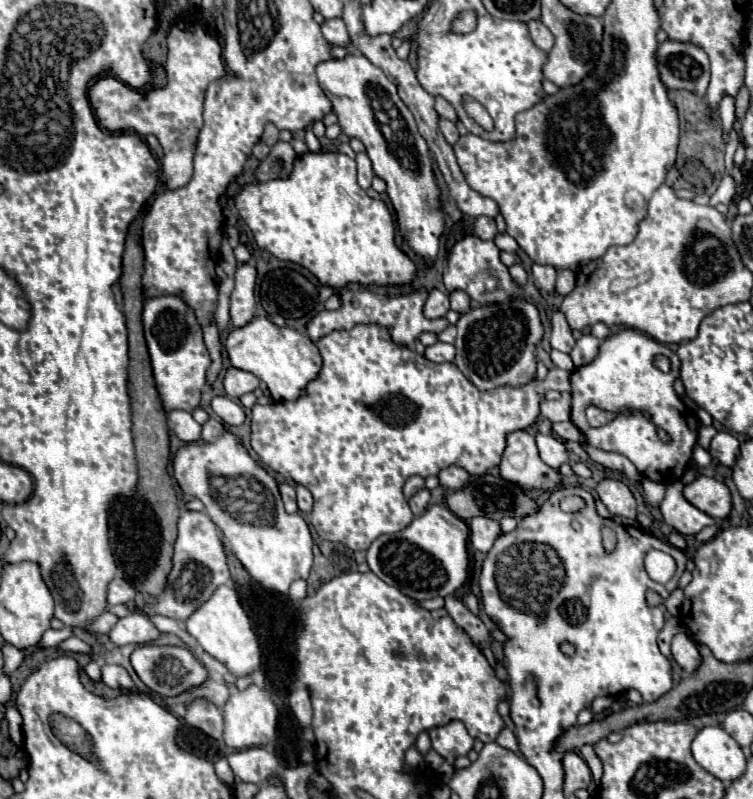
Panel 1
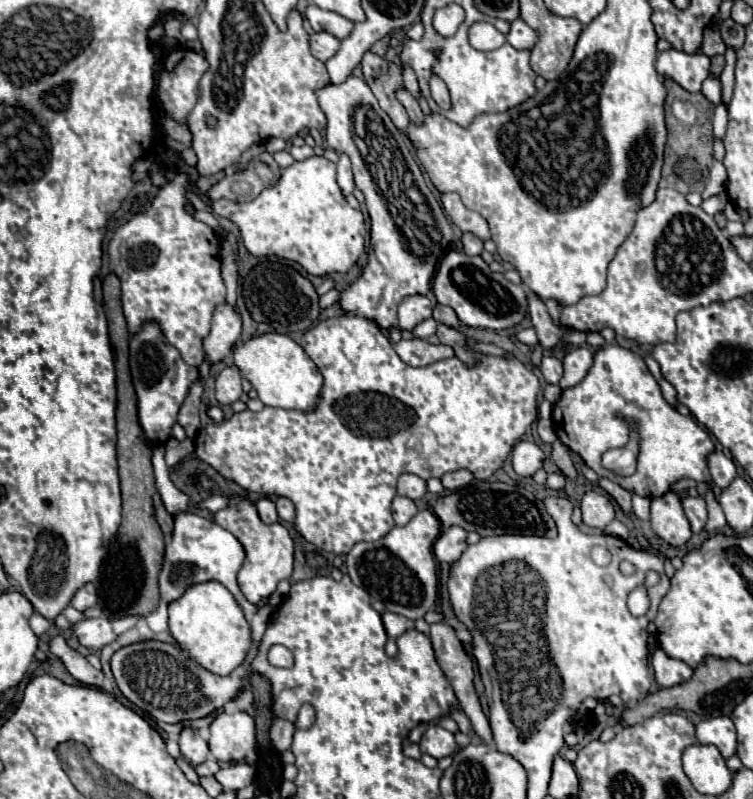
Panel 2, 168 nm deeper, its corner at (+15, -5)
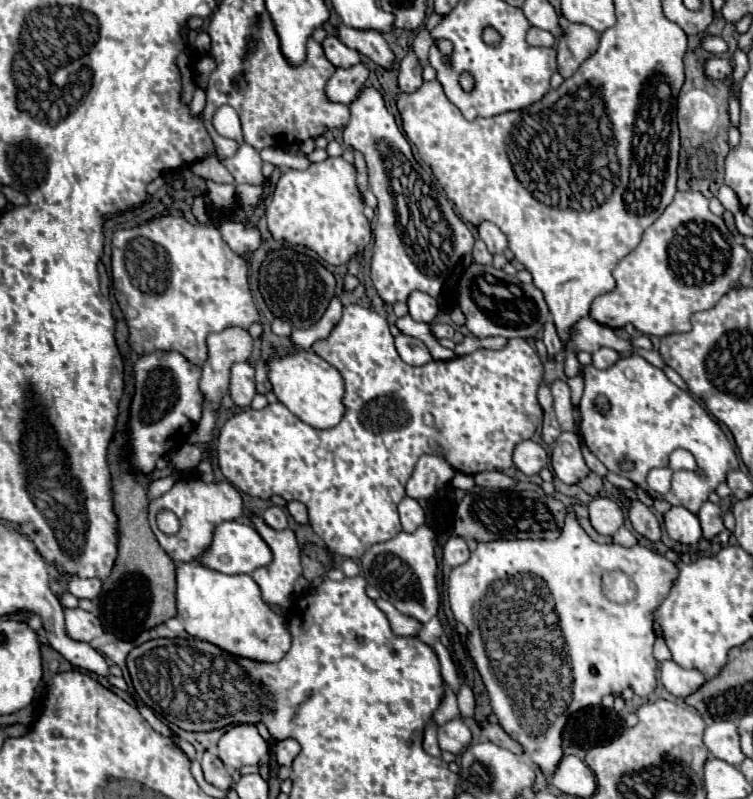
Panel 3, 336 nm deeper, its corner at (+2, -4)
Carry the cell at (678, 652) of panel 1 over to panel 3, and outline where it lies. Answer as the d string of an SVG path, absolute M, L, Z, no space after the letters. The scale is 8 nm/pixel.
M666 660L660 664L660 678L664 688L674 694L676 698L684 698L692 692L696 692L704 682L704 674L698 670L686 670L678 666L674 660Z

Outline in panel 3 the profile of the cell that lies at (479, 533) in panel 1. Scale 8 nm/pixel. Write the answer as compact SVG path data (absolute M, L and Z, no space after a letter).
M450 536L448 542L444 544L444 552L442 552L442 560L448 566L460 566L470 558L470 550L468 550L468 542L462 536Z

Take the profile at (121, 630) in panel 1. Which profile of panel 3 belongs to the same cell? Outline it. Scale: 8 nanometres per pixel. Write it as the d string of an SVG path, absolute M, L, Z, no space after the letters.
M66 608L64 616L66 616L68 636L78 642L92 642L94 638L104 634L102 622L92 612L84 612L82 608L74 608L74 610Z

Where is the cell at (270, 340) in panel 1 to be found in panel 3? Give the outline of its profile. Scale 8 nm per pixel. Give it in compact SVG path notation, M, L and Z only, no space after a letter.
M292 350L292 352L274 352L268 358L268 380L276 398L294 412L302 422L326 430L340 422L344 414L344 382L340 372L330 366L324 358L312 350Z

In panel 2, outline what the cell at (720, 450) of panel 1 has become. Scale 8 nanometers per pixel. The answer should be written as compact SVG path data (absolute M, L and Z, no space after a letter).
M721 451L709 455L709 471L713 477L713 485L717 485L719 489L729 487L729 483L737 477L735 463L729 457L725 457Z

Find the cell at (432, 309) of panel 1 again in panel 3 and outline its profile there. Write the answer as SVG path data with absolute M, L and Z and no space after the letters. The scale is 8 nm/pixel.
M412 292L408 298L410 316L416 322L432 322L438 314L438 300L424 294L424 292Z

